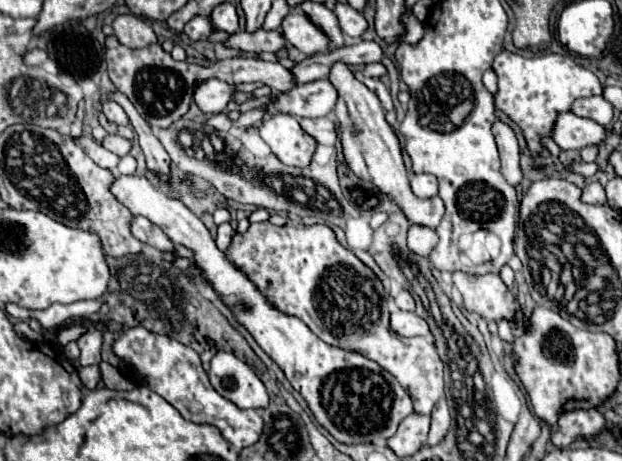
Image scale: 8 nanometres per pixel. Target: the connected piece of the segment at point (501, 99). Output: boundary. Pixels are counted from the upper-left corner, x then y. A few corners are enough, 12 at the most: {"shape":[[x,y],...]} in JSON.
{"shape":[[501,51],[495,107],[539,137],[575,99],[603,93],[565,55]]}

